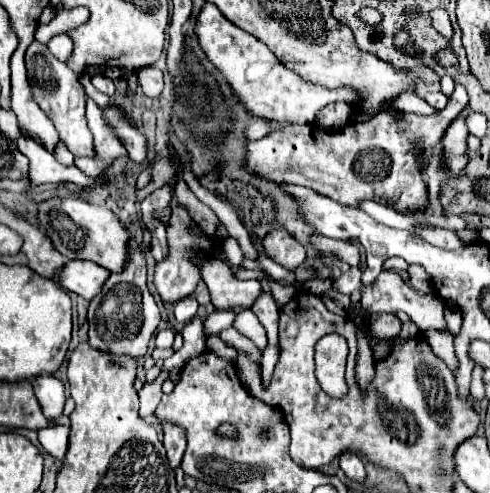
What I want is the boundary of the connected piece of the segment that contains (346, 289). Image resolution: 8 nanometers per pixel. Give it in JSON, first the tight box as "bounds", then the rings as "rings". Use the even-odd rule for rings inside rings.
{"bounds":[333,268,449,332],"rings":[[[360,268],[351,269],[352,277],[348,277],[348,283],[346,285],[333,285],[333,288],[338,292],[346,295],[350,295],[355,290],[361,290],[363,298],[361,298],[361,306],[371,312],[371,314],[383,314],[383,312],[397,312],[397,310],[403,310],[415,324],[421,332],[425,330],[439,330],[439,332],[445,332],[449,330],[447,328],[447,322],[445,322],[445,316],[443,316],[443,308],[445,304],[441,302],[441,298],[437,294],[421,294],[417,292],[415,288],[409,288],[401,276],[397,272],[391,272],[391,270],[383,270],[379,274],[379,278],[375,280],[375,290],[369,290],[371,287],[364,287],[361,283],[361,270]]]}

